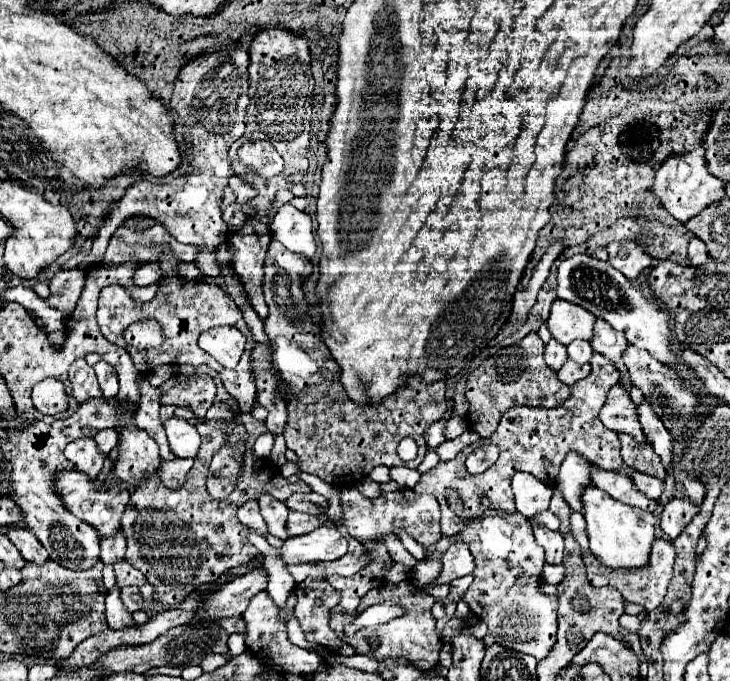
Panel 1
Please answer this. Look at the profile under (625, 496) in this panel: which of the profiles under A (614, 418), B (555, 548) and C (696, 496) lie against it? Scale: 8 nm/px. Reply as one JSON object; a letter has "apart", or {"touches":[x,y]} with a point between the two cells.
{"A":"apart","B":"apart","C":"apart"}

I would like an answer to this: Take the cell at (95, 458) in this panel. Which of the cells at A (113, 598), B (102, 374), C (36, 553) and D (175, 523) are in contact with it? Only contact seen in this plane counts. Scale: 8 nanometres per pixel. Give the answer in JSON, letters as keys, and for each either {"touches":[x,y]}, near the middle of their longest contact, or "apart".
{"A":"apart","B":"apart","C":"apart","D":"apart"}

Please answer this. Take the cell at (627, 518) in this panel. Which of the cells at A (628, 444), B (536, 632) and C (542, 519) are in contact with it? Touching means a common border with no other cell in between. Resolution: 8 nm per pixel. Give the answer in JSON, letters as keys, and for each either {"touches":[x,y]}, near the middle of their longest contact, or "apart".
{"A":"apart","B":"apart","C":"apart"}

